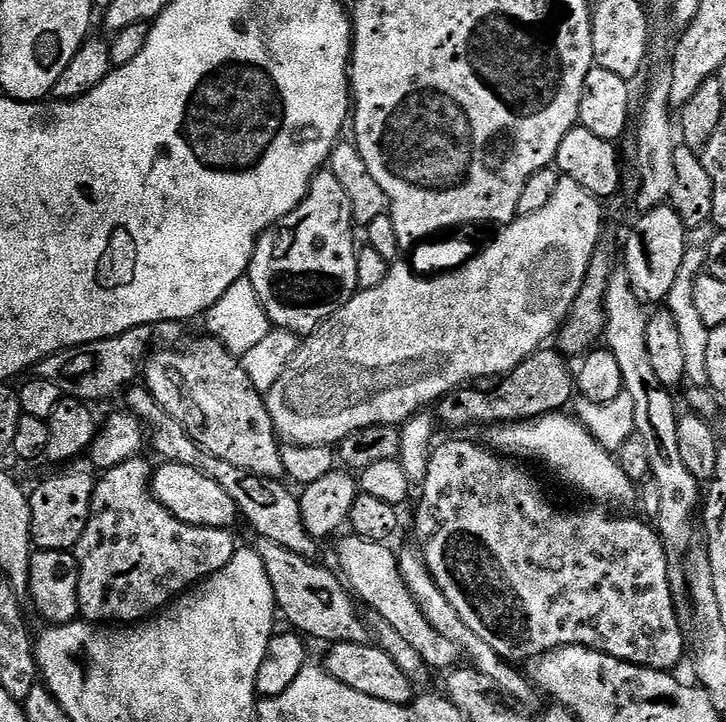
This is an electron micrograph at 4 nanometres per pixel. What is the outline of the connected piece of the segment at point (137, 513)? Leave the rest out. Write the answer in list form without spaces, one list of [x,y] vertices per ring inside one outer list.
[[[143,455],[135,456],[130,462],[122,462],[118,466],[107,469],[97,479],[96,489],[92,492],[92,512],[88,515],[86,530],[82,530],[82,538],[77,542],[74,549],[76,560],[80,564],[80,573],[78,574],[78,606],[80,607],[80,616],[88,622],[100,622],[96,620],[105,620],[108,626],[131,626],[137,622],[143,622],[149,618],[155,617],[156,613],[167,608],[169,604],[178,596],[183,596],[190,588],[196,587],[201,580],[207,580],[218,570],[222,570],[232,560],[232,555],[236,553],[238,541],[231,535],[233,534],[227,528],[203,528],[194,526],[179,520],[162,502],[156,500],[152,492],[152,477],[154,475],[153,465],[148,465],[144,461]]]

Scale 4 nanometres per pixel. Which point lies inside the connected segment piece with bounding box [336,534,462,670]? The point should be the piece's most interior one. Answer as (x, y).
(371, 571)

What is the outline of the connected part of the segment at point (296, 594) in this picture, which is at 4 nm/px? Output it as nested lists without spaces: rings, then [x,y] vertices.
[[[261,539],[259,543],[258,551],[274,590],[279,615],[283,619],[285,616],[295,631],[308,638],[325,640],[328,646],[369,643],[370,631],[365,617],[362,612],[360,616],[361,609],[353,593],[335,571],[332,573],[320,564],[312,564],[316,562],[309,557],[294,554],[269,540]]]

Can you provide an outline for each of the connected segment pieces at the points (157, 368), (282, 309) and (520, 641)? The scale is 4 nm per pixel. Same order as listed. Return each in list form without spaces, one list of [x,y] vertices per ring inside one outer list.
[[[203,339],[194,341],[189,348],[153,351],[146,366],[148,391],[162,406],[162,410],[173,416],[187,430],[190,438],[194,438],[194,442],[198,442],[198,446],[202,446],[210,454],[256,476],[283,477],[284,467],[280,457],[282,444],[268,413],[265,397],[258,390],[254,390],[254,382],[246,378],[244,365],[237,357],[231,356],[217,340]]]
[[[321,170],[312,179],[304,201],[280,221],[275,231],[265,232],[256,241],[256,249],[248,264],[246,278],[254,286],[266,314],[276,328],[285,328],[303,338],[325,324],[335,312],[346,306],[346,302],[350,302],[350,298],[356,296],[360,288],[356,257],[358,243],[356,244],[352,228],[354,229],[354,221],[346,190],[342,190],[342,185],[338,183],[338,178],[334,178],[331,170]]]
[[[448,440],[445,444],[437,443],[431,450],[431,456],[429,456],[429,466],[426,470],[425,478],[420,489],[420,509],[416,512],[416,532],[420,535],[420,541],[418,541],[419,547],[423,551],[425,558],[425,564],[429,568],[429,572],[433,576],[434,582],[441,588],[442,594],[449,599],[450,605],[454,606],[454,610],[461,615],[462,621],[466,626],[470,626],[470,630],[474,630],[474,634],[478,634],[478,638],[482,638],[482,642],[487,642],[488,645],[494,646],[494,650],[503,659],[509,662],[521,662],[520,660],[528,660],[527,662],[535,661],[537,656],[545,656],[548,652],[554,648],[565,648],[571,644],[577,644],[578,646],[586,646],[587,648],[593,648],[599,652],[605,652],[610,654],[614,658],[619,660],[629,660],[632,664],[641,664],[644,668],[653,668],[659,672],[672,672],[676,670],[676,667],[680,664],[680,659],[683,658],[684,652],[686,656],[686,632],[680,629],[680,620],[676,617],[676,600],[672,597],[672,576],[668,573],[668,559],[670,559],[670,553],[664,546],[663,540],[660,538],[659,531],[655,527],[652,528],[648,524],[643,524],[640,520],[635,520],[632,516],[615,516],[612,512],[607,512],[607,507],[604,506],[592,506],[596,508],[576,508],[573,512],[567,512],[564,508],[555,508],[552,505],[550,497],[544,493],[544,488],[540,485],[540,480],[527,468],[527,463],[521,462],[516,458],[509,458],[491,447],[485,446],[483,443],[471,444],[468,440]]]

